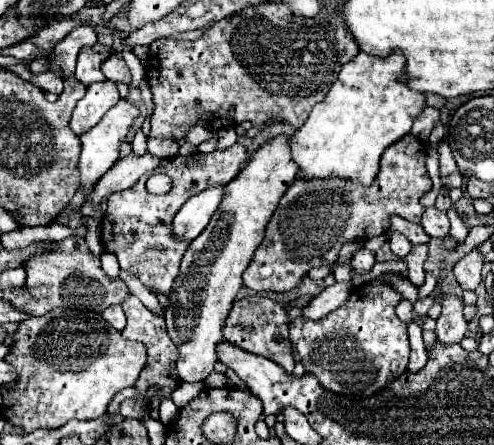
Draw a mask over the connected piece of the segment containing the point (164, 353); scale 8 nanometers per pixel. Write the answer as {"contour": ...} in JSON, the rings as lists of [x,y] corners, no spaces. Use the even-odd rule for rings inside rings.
{"contour":[[[126,296],[126,302],[122,302],[122,308],[126,312],[126,318],[128,318],[128,324],[126,328],[122,330],[122,336],[126,340],[138,340],[142,344],[146,344],[148,348],[148,362],[146,362],[146,368],[142,370],[138,380],[135,383],[138,390],[138,400],[124,400],[122,406],[118,408],[118,414],[124,416],[124,418],[140,418],[142,414],[142,408],[149,407],[150,400],[162,400],[162,396],[170,394],[172,390],[178,388],[180,380],[174,372],[174,364],[178,360],[178,350],[174,346],[174,342],[170,340],[168,332],[166,332],[166,324],[164,324],[164,318],[162,316],[156,316],[152,314],[136,296]],[[151,386],[158,386],[160,388],[160,394],[156,394],[151,398],[146,397],[146,392]]]}

